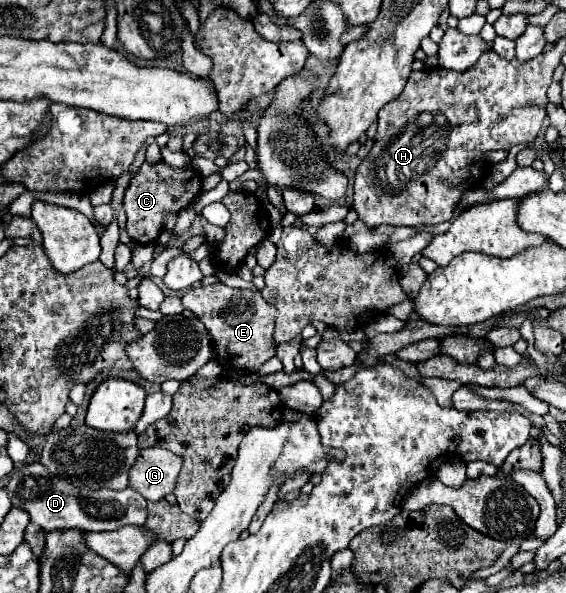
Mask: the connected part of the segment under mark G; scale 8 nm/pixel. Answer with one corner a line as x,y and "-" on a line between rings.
160,446
140,450
136,464
128,470
128,486
140,492
146,500
158,502
174,490
180,468
182,458

